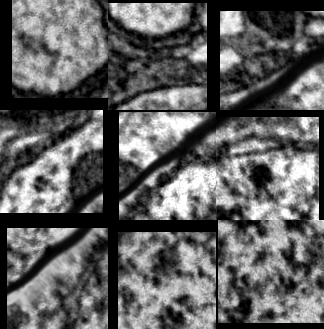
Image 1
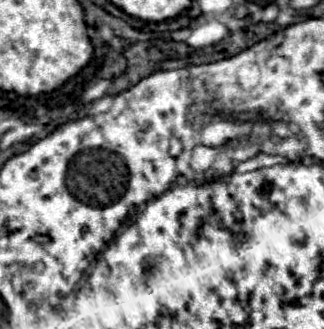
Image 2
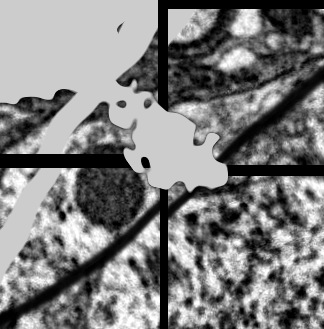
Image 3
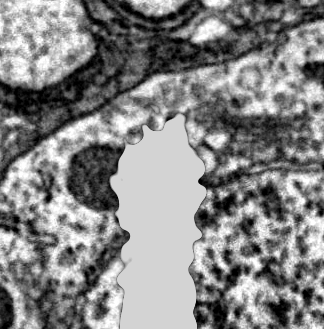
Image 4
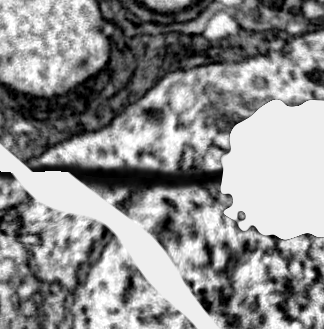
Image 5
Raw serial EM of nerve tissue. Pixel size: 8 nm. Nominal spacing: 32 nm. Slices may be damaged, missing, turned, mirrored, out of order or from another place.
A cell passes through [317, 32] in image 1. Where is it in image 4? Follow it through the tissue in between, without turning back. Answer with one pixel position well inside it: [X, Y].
[306, 0]

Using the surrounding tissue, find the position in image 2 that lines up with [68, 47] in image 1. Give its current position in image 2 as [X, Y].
[49, 47]

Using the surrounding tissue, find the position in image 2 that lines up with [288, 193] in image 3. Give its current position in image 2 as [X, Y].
[271, 183]

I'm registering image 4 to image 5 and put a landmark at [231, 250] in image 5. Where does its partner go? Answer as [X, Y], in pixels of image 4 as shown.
[221, 274]

